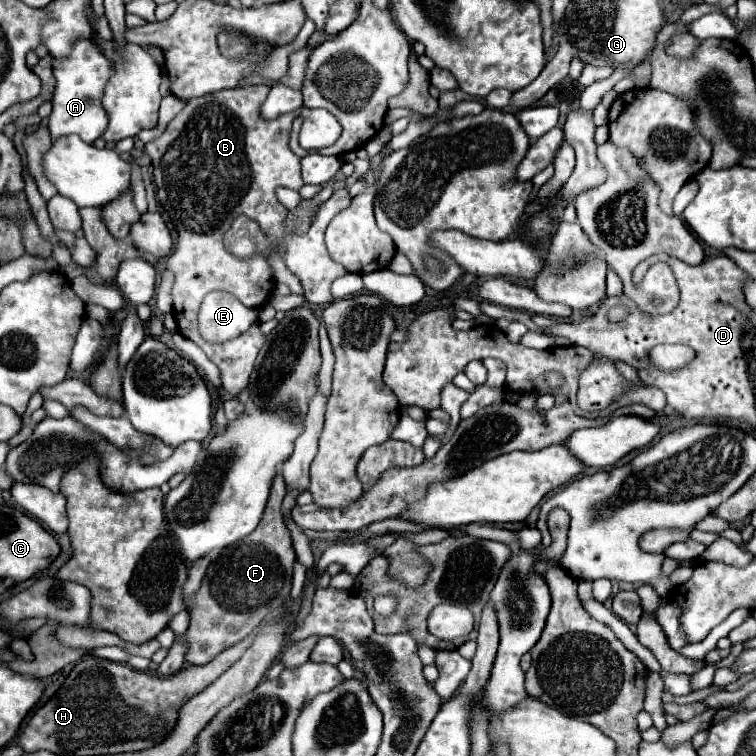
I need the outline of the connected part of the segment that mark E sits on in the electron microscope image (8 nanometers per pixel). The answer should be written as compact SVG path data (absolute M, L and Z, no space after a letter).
M214 291L205 296L198 314L198 330L206 342L222 344L238 338L252 324L273 319L276 310L265 304L262 310L252 310L230 293Z

